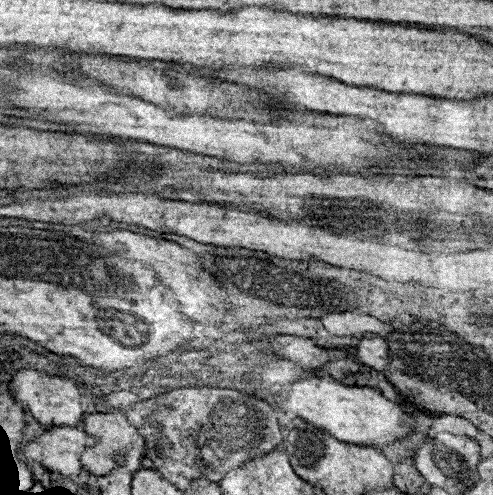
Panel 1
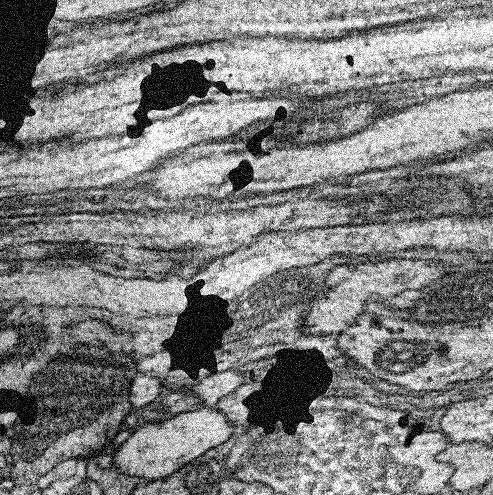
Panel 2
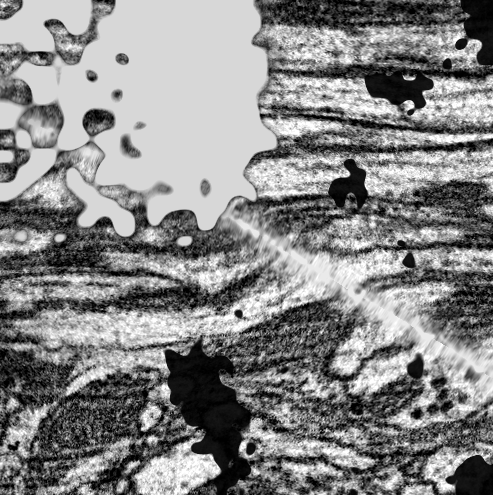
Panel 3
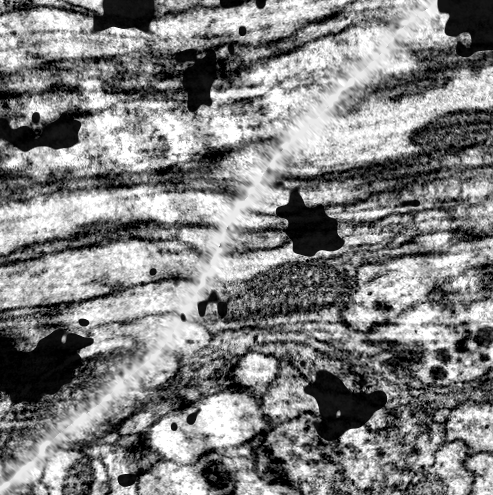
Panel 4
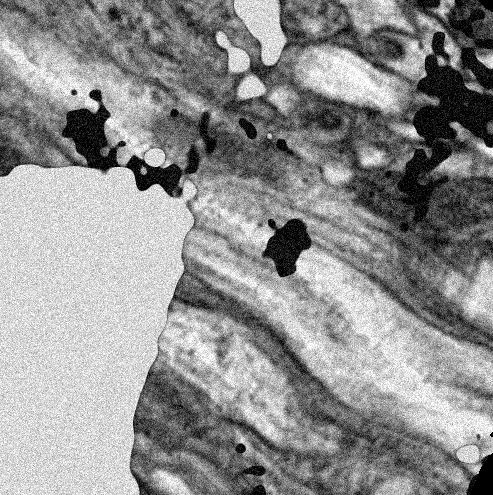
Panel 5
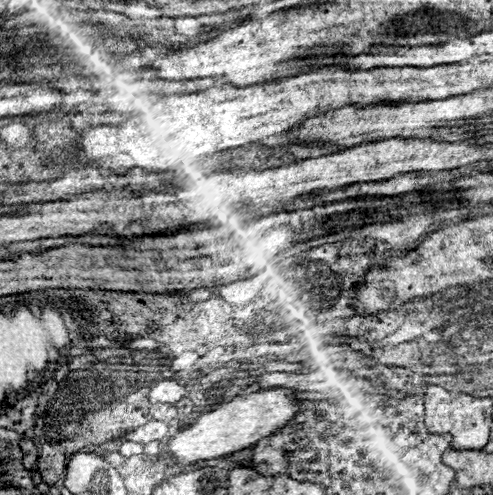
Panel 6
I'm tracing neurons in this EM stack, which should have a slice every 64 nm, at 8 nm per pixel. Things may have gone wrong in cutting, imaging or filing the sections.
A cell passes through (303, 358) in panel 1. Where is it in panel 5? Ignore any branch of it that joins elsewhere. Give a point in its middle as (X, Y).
(277, 89)

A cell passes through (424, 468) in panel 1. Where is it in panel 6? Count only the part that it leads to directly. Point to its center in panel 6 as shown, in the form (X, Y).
(96, 485)

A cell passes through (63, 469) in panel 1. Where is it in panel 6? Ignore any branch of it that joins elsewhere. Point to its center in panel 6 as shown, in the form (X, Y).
(475, 469)

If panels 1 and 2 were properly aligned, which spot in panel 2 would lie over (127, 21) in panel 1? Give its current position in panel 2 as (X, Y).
(378, 52)

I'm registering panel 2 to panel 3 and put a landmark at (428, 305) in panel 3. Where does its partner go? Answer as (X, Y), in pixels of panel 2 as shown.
(437, 283)

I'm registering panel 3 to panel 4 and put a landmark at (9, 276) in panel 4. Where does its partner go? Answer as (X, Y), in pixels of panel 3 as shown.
(12, 282)

